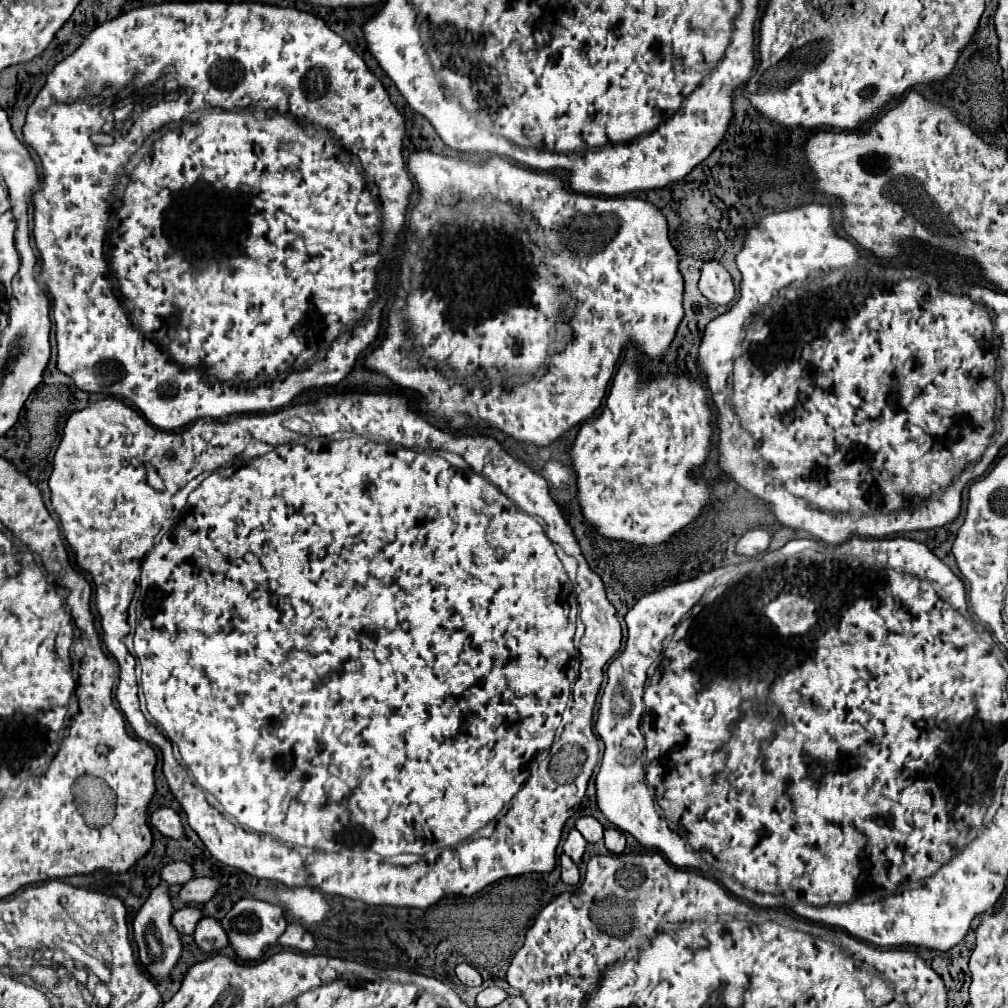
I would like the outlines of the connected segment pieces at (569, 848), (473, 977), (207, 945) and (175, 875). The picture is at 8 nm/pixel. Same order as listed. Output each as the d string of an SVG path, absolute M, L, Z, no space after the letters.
M572 828L566 836L566 842L564 842L564 852L574 860L574 862L580 862L582 854L584 854L584 848L586 848L586 840L582 838L582 834Z
M458 964L456 966L456 976L462 984L466 986L482 986L482 976L478 974L478 970L470 964Z
M202 918L194 930L194 942L198 948L206 954L220 952L222 948L228 946L226 932L222 930L222 924L214 918Z
M172 862L160 870L160 880L166 884L180 884L182 886L190 878L194 878L194 872L186 862Z

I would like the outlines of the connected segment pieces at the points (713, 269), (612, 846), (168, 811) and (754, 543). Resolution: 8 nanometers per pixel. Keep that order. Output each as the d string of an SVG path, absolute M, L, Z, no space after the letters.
M712 260L706 262L702 266L700 272L700 282L698 282L700 292L712 302L712 304L728 304L734 298L734 284L732 284L732 276L728 274L728 270Z
M604 828L604 846L612 852L612 854L620 854L624 850L624 834L618 828Z
M158 808L150 816L150 822L158 832L162 832L168 838L182 838L184 836L180 816L172 808Z
M748 530L738 542L736 542L736 554L740 556L756 556L764 552L770 544L770 534L764 530Z

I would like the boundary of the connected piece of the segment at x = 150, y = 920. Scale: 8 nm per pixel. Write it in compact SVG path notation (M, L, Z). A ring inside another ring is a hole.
M160 884L158 888L154 888L150 892L148 900L144 902L144 906L140 908L140 912L134 918L134 940L136 940L136 946L138 946L138 958L140 958L142 966L146 968L146 972L158 982L170 978L170 972L178 964L180 952L182 952L180 934L170 924L172 912L174 910L172 910L172 904L170 904L168 886Z

